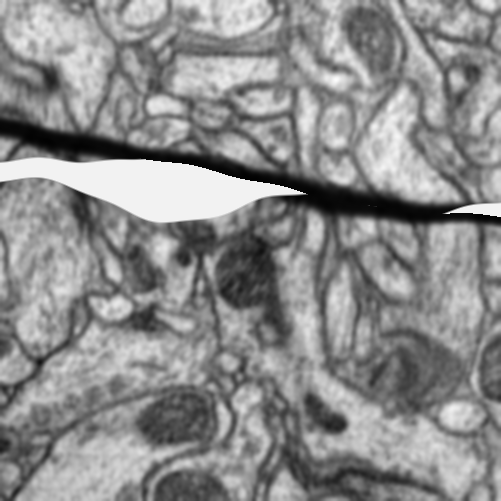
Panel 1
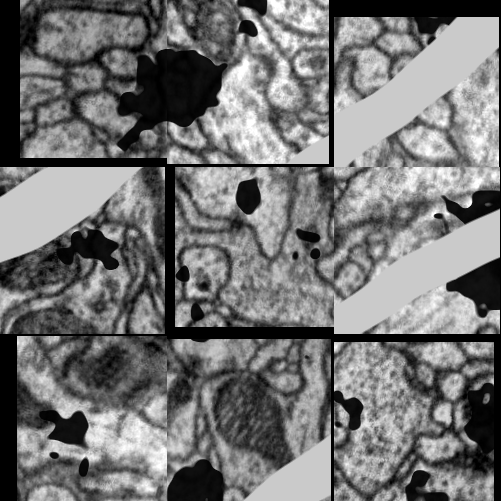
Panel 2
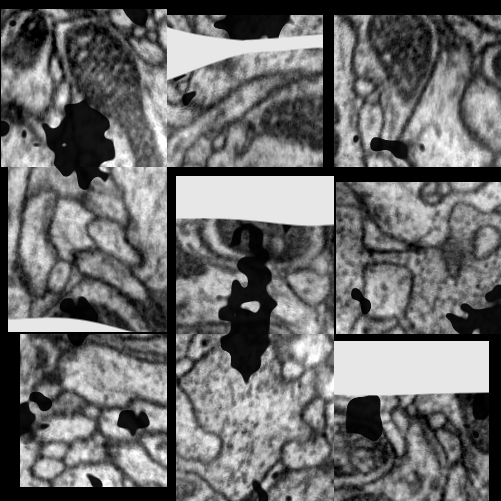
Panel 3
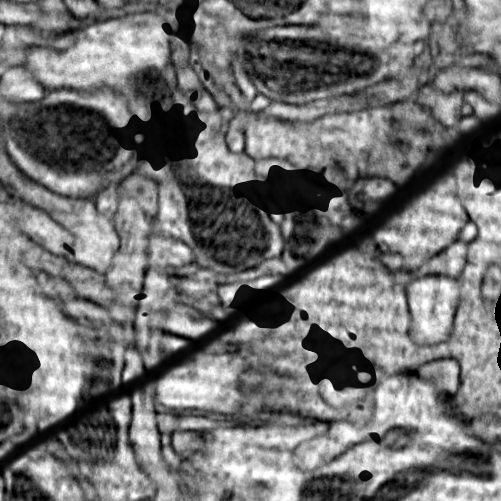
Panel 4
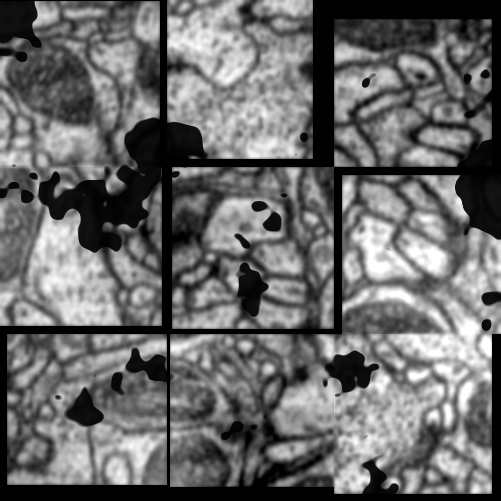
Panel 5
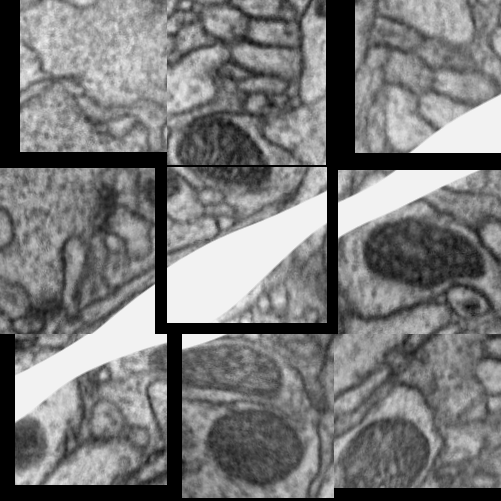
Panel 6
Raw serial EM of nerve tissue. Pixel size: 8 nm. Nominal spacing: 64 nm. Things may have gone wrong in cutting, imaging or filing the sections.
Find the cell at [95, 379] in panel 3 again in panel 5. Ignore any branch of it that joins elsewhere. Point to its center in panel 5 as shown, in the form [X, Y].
[237, 222]

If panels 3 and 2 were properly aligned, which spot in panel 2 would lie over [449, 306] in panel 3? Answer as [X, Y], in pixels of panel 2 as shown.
[269, 288]

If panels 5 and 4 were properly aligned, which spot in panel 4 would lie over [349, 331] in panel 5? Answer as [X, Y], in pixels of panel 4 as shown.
[109, 146]

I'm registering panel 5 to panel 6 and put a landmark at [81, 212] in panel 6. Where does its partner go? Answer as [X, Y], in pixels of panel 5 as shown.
[407, 447]

